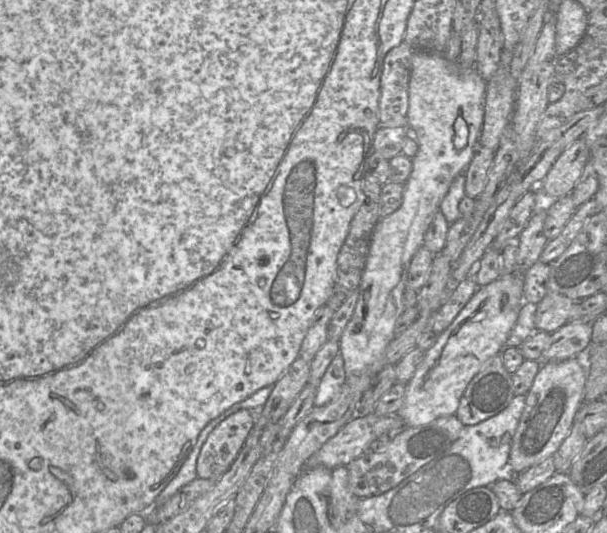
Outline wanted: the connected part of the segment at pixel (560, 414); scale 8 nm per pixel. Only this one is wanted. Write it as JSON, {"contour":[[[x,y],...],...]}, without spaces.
{"contour":[[[584,357],[540,361],[541,367],[526,394],[526,403],[513,435],[508,470],[519,474],[554,455],[569,435],[576,412],[584,401],[587,371]]]}

